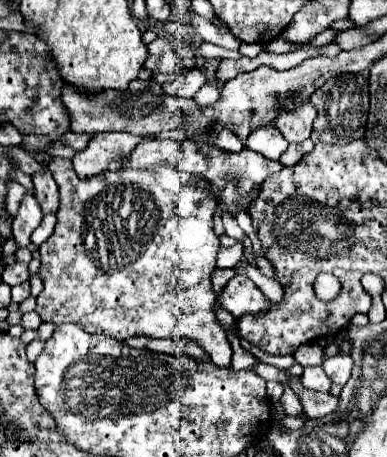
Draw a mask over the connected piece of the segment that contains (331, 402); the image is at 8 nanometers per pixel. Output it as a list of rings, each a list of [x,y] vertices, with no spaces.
[[[300,380],[292,382],[290,388],[298,394],[304,412],[306,412],[310,418],[326,416],[326,414],[330,414],[330,412],[334,412],[334,410],[338,408],[338,398],[330,396],[328,392],[316,394],[314,390],[304,390],[304,386],[300,386]]]

